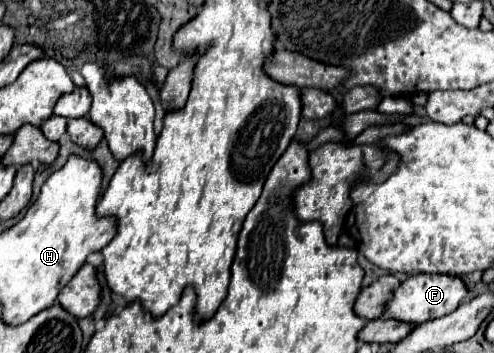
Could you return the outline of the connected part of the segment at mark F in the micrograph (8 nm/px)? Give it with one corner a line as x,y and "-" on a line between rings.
418,274
410,276
404,282
400,282
398,288
394,288
392,298
386,302
382,318
384,320
400,320
408,324
422,324
440,316
446,316
458,308
458,304
468,298
466,284
450,274

